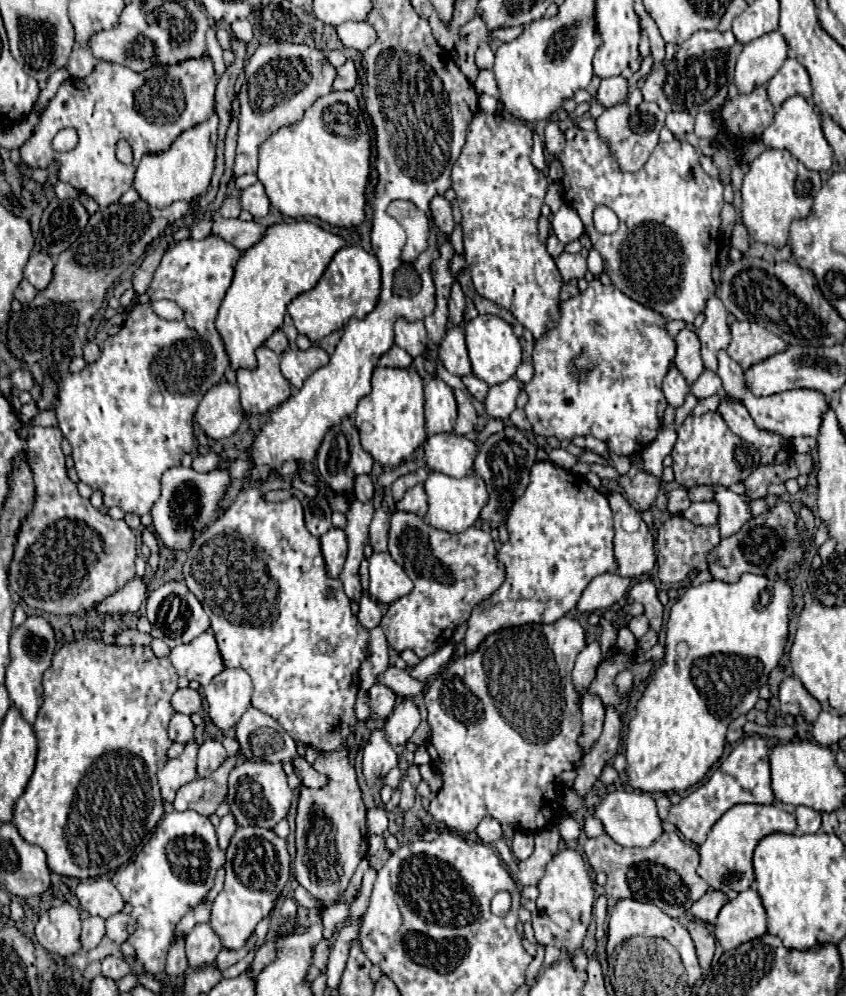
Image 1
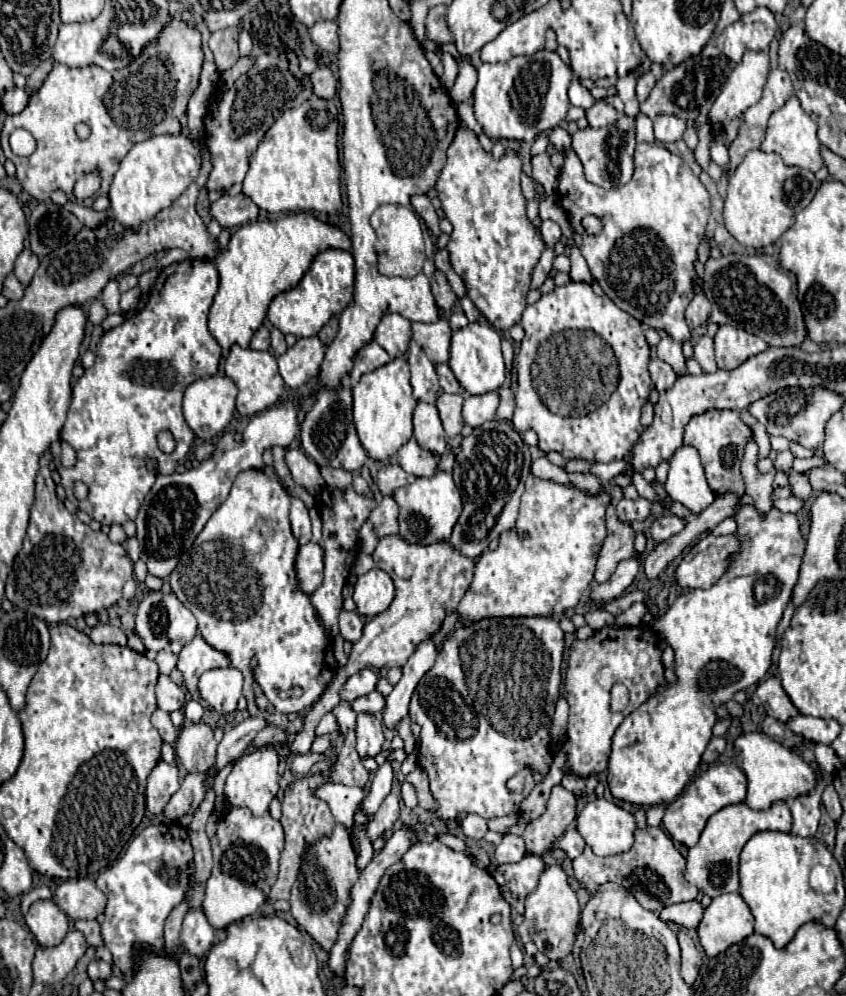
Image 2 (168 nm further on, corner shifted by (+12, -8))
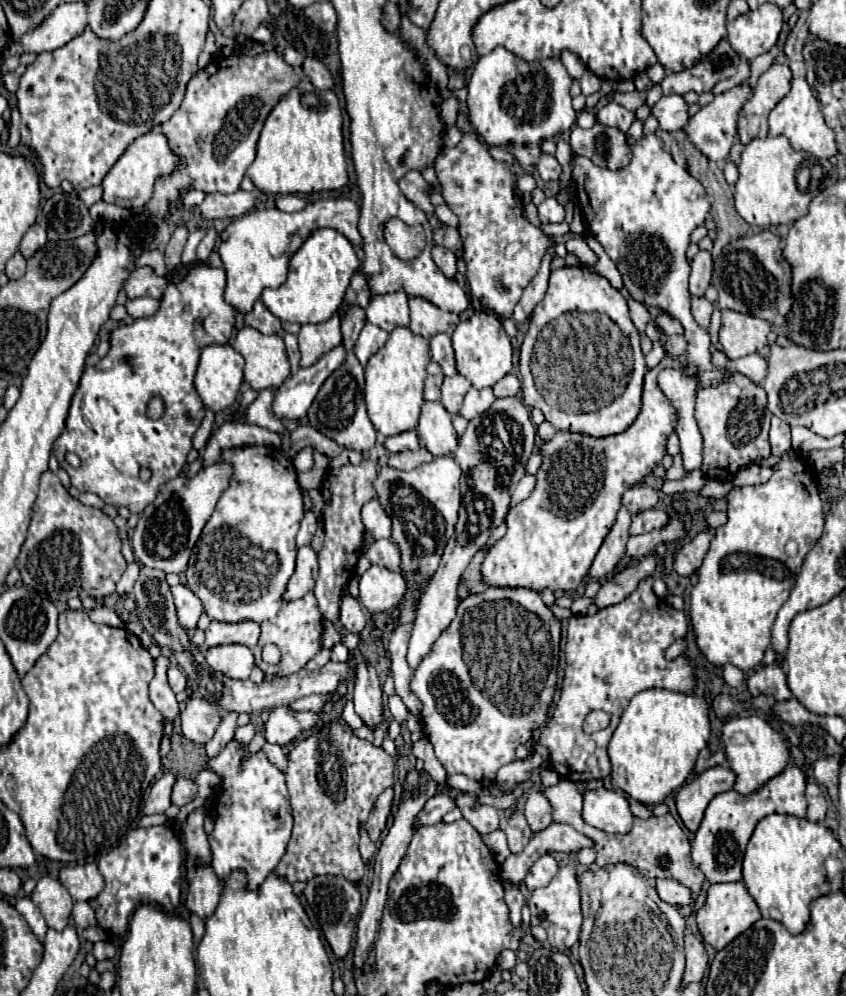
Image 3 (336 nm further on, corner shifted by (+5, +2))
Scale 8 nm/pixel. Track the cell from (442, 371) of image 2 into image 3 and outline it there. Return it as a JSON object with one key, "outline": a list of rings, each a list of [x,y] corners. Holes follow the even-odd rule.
{"outline":[[[438,334],[430,338],[430,354],[432,358],[440,364],[442,372],[446,376],[456,376],[456,358],[454,358],[454,348],[452,348],[452,340],[446,334]]]}

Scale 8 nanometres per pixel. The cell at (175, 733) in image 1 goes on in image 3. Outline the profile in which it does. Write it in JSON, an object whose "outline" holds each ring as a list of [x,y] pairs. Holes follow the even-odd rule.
{"outline":[[[166,656],[156,658],[156,676],[150,682],[150,700],[162,712],[162,716],[166,720],[176,722],[176,718],[178,718],[180,712],[178,712],[176,696],[170,690],[168,680],[166,680],[166,668],[168,668],[168,664],[170,664],[170,660]]]}

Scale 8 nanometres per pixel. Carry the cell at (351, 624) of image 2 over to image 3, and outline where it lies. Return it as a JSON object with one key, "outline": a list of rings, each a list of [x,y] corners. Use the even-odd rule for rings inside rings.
{"outline":[[[346,593],[342,596],[342,604],[340,604],[340,622],[344,624],[344,628],[348,632],[362,632],[366,626],[366,616],[364,610],[360,606],[360,602],[356,598],[352,598]]]}

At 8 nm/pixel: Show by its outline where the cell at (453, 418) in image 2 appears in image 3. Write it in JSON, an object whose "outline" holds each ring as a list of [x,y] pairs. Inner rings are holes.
{"outline":[[[452,376],[452,378],[444,378],[442,384],[442,404],[444,408],[456,416],[462,408],[462,400],[466,396],[466,392],[472,388],[472,384],[464,378],[464,376]]]}

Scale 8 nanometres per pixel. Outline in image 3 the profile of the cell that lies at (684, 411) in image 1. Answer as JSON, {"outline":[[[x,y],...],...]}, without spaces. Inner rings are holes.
{"outline":[[[660,314],[658,318],[656,318],[656,324],[658,324],[658,328],[666,334],[666,336],[672,336],[672,334],[684,334],[684,328],[682,328],[682,324],[678,322],[678,320],[674,320],[672,316],[666,316],[666,314]]]}

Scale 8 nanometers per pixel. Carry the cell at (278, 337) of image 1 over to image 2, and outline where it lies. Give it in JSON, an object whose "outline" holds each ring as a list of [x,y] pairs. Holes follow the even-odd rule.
{"outline":[[[263,324],[251,338],[249,344],[253,350],[269,350],[269,328]]]}

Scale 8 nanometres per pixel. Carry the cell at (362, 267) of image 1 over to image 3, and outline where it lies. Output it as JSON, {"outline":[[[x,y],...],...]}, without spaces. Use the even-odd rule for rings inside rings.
{"outline":[[[322,228],[310,234],[302,248],[290,258],[288,280],[276,288],[262,292],[262,302],[282,322],[318,324],[328,320],[342,304],[342,296],[350,286],[350,278],[358,272],[360,260],[346,236],[332,228]]]}

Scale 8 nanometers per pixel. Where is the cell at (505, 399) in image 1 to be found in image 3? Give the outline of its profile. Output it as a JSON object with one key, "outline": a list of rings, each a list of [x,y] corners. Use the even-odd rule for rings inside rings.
{"outline":[[[470,388],[468,394],[464,396],[464,404],[462,404],[462,416],[472,420],[474,416],[480,416],[482,412],[486,412],[492,402],[496,400],[494,396],[494,390],[492,388],[482,388],[482,390],[476,390],[476,388]]]}

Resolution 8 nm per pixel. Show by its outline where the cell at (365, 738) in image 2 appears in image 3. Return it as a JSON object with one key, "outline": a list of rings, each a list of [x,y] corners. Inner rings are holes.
{"outline":[[[358,662],[354,676],[354,708],[364,724],[376,730],[384,722],[384,698],[376,670],[368,662]]]}

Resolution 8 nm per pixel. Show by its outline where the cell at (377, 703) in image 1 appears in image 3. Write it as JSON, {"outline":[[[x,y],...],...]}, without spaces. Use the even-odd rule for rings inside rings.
{"outline":[[[338,720],[332,724],[324,724],[316,734],[302,740],[302,746],[298,742],[288,754],[288,774],[286,774],[290,806],[294,810],[294,830],[286,856],[280,860],[276,874],[290,884],[306,882],[318,874],[334,874],[344,876],[350,882],[360,882],[364,876],[364,862],[358,852],[358,826],[372,812],[376,798],[388,786],[394,784],[392,772],[394,762],[382,748],[374,748],[368,740],[360,740],[346,732]]]}

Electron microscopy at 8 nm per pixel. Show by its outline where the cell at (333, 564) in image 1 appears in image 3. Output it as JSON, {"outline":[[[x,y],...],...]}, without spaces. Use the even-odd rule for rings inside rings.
{"outline":[[[302,546],[298,548],[298,558],[296,558],[296,570],[288,582],[286,590],[286,600],[298,600],[304,594],[308,594],[318,578],[318,554],[312,546]]]}

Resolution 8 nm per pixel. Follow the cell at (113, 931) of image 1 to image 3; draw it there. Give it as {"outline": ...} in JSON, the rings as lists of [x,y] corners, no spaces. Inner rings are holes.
{"outline":[[[76,902],[72,916],[74,916],[74,922],[80,930],[96,926],[96,916],[94,916],[94,910],[88,902]]]}

